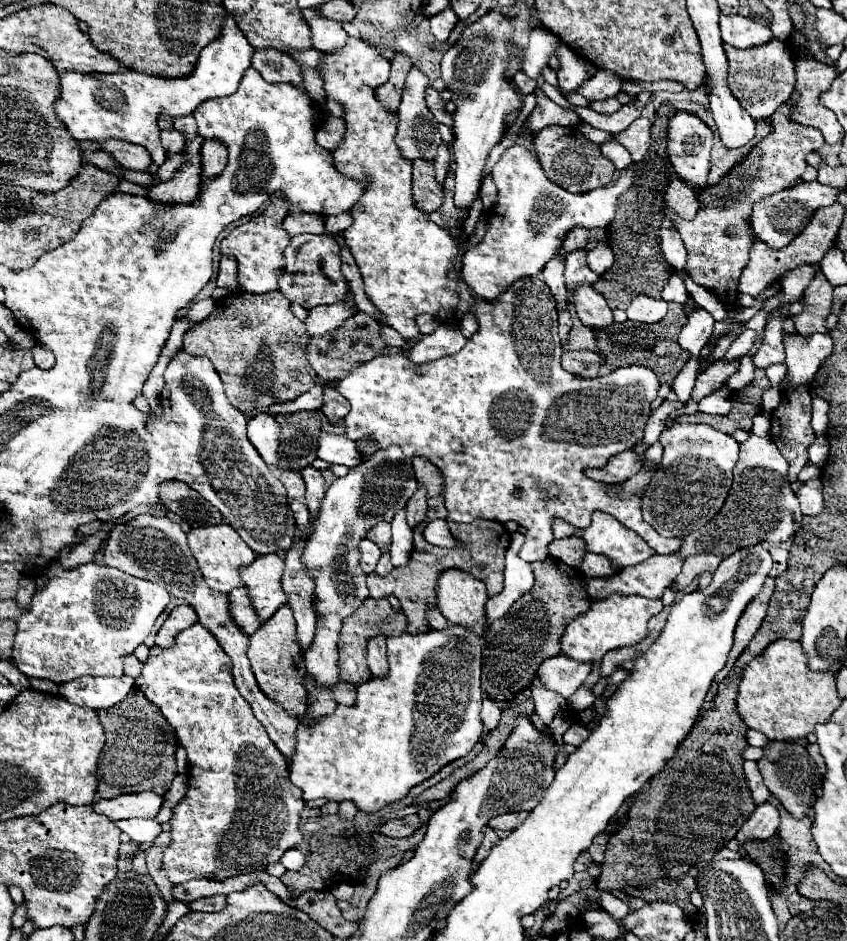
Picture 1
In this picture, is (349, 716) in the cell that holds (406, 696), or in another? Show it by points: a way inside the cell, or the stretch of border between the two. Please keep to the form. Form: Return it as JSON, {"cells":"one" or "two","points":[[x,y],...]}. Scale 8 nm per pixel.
{"cells":"one","points":[[381,711]]}

